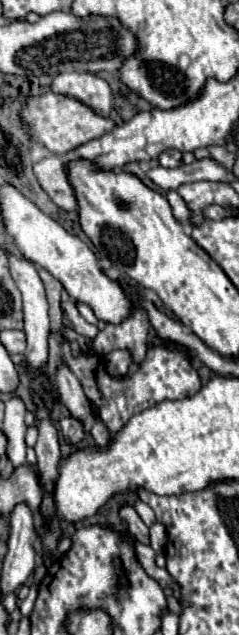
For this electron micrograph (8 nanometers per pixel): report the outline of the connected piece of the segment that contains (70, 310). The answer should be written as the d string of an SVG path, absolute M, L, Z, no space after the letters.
M74 301L62 303L62 311L64 311L64 315L66 315L66 321L70 323L70 327L72 327L76 333L80 333L80 335L84 335L84 337L88 337L88 339L92 339L92 337L98 335L96 325L90 325L90 323L78 313Z

